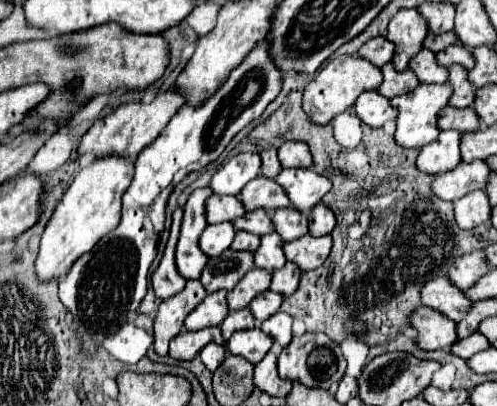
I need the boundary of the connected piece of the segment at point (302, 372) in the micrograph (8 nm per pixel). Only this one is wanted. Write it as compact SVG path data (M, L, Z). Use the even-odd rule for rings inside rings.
M303 334L303 336L295 336L293 342L281 350L279 354L279 360L277 360L277 366L279 366L279 376L281 378L287 378L287 380L301 380L305 386L309 388L325 388L325 390L335 390L337 388L337 382L341 380L341 376L345 374L345 358L339 350L339 346L329 340L325 334ZM319 346L325 346L331 350L331 354L335 356L335 362L337 362L337 372L331 376L331 380L315 380L309 366L307 366L307 358L309 354L319 348Z

